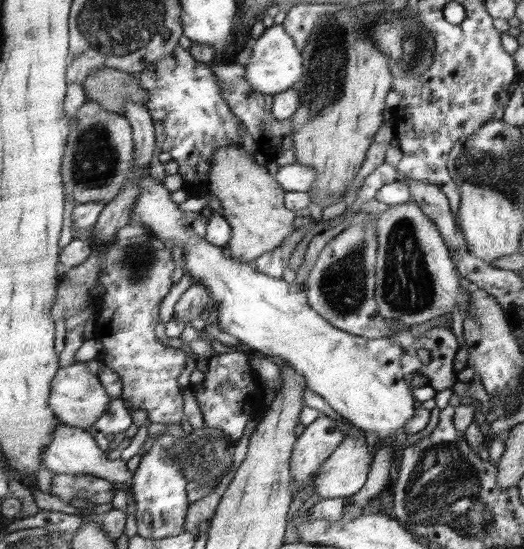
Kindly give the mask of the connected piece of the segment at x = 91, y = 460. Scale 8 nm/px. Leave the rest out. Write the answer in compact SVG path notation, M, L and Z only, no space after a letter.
M58 421L51 436L53 438L47 443L47 446L43 446L41 449L42 464L48 470L62 474L90 474L103 478L112 484L117 482L122 484L133 480L132 475L134 475L134 472L129 470L126 460L122 458L109 459L107 452L104 452L104 450L97 446L96 440L94 440L87 430L67 426Z

